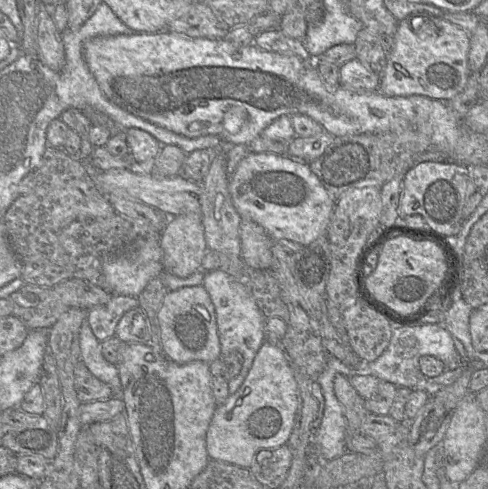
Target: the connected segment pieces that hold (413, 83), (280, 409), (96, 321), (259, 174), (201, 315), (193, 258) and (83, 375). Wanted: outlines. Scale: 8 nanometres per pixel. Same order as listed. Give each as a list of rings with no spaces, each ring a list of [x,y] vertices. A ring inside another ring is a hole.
[[[417,12],[398,21],[394,44],[380,76],[377,91],[390,96],[422,95],[451,100],[465,87],[471,71],[468,66],[470,34],[460,27],[426,12]]]
[[[264,341],[238,390],[218,405],[206,433],[211,460],[249,468],[257,453],[287,444],[298,408],[298,387],[293,366],[281,345]]]
[[[113,295],[106,304],[89,309],[86,319],[95,337],[102,342],[115,336],[117,324],[123,314],[137,306],[136,297]]]
[[[250,153],[244,157],[229,176],[228,190],[240,217],[261,225],[272,241],[280,243],[290,252],[308,245],[322,234],[327,234],[336,205],[336,200],[311,171],[307,162],[273,153]]]
[[[203,285],[169,291],[158,312],[162,352],[178,364],[192,361],[211,363],[221,358],[215,306]]]
[[[201,214],[172,216],[160,233],[164,271],[186,278],[201,269],[208,251]]]
[[[82,359],[74,369],[74,387],[81,403],[105,400],[116,396],[109,385],[97,379],[89,371]]]

